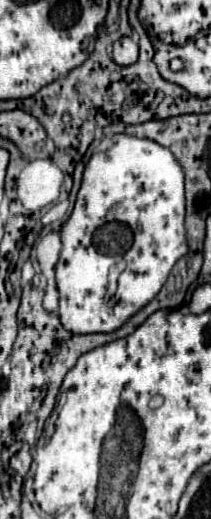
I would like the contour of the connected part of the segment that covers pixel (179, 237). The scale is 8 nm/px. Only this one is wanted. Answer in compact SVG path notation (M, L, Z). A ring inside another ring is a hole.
M115 135L113 147L89 159L71 217L61 225L61 255L55 267L59 283L61 323L71 333L113 333L143 309L163 287L169 271L187 253L185 239L185 191L183 169L173 153L151 139ZM123 265L115 293L109 291L111 267Z

